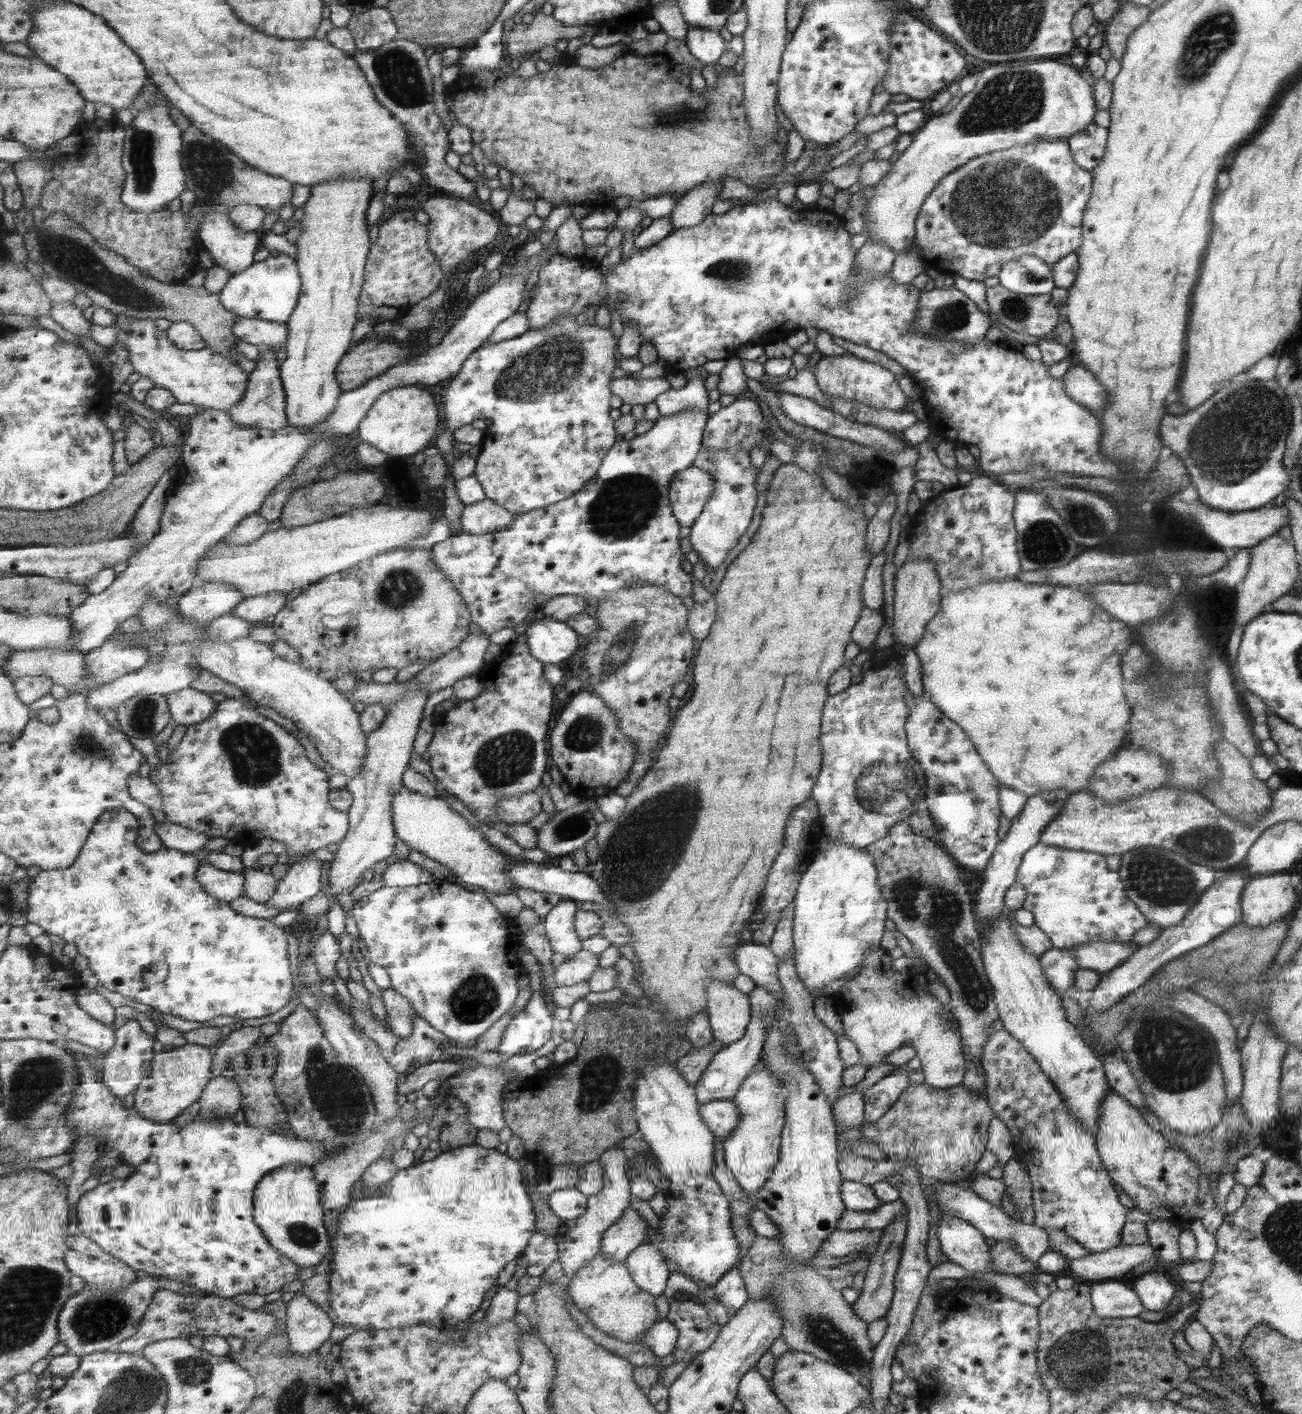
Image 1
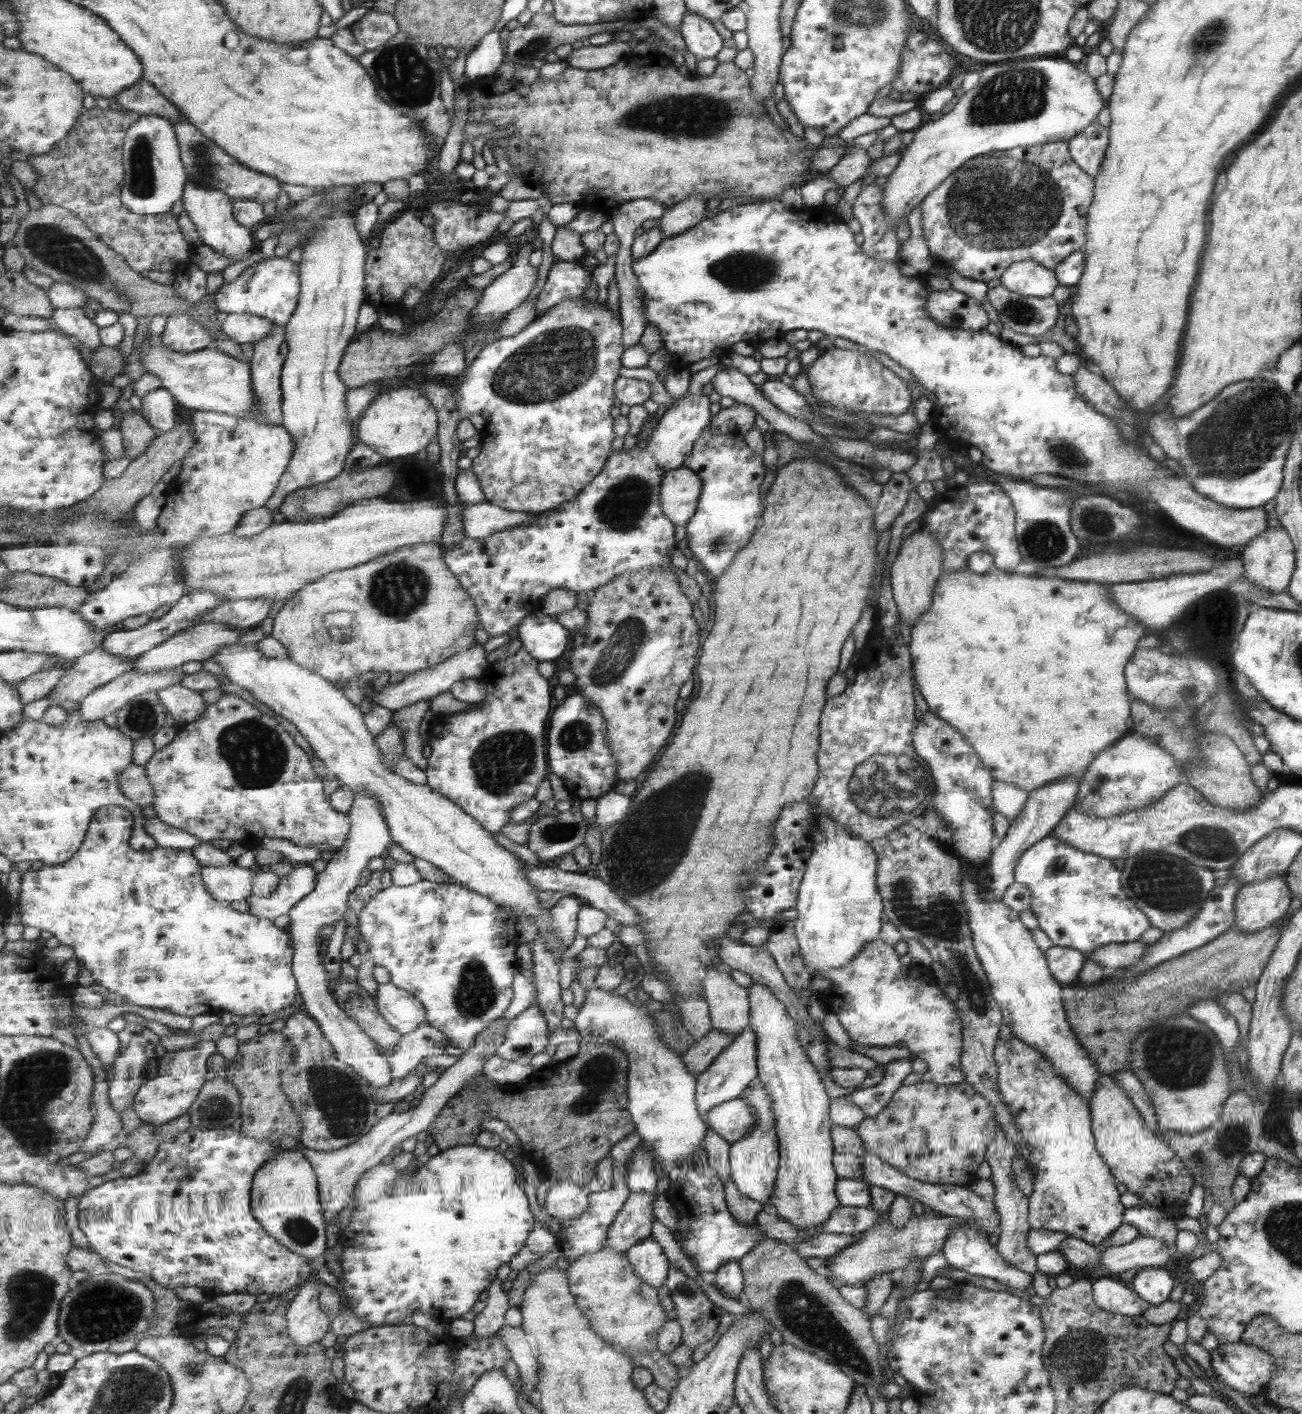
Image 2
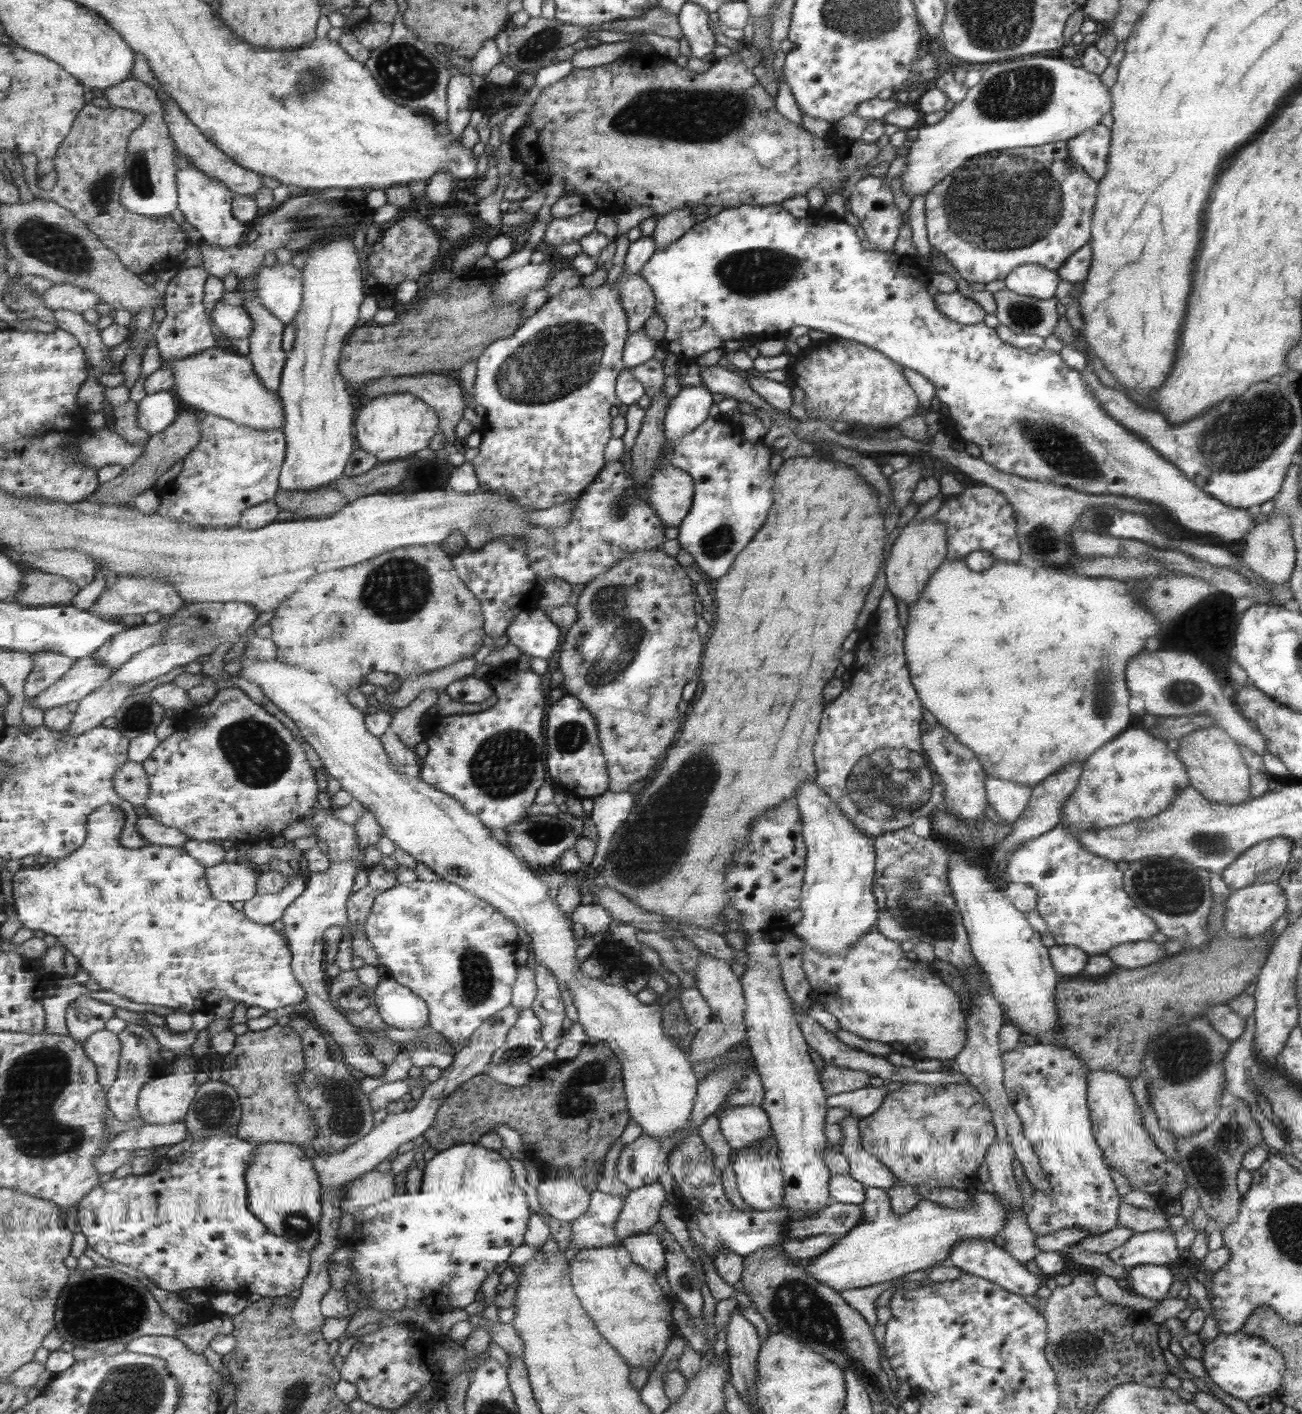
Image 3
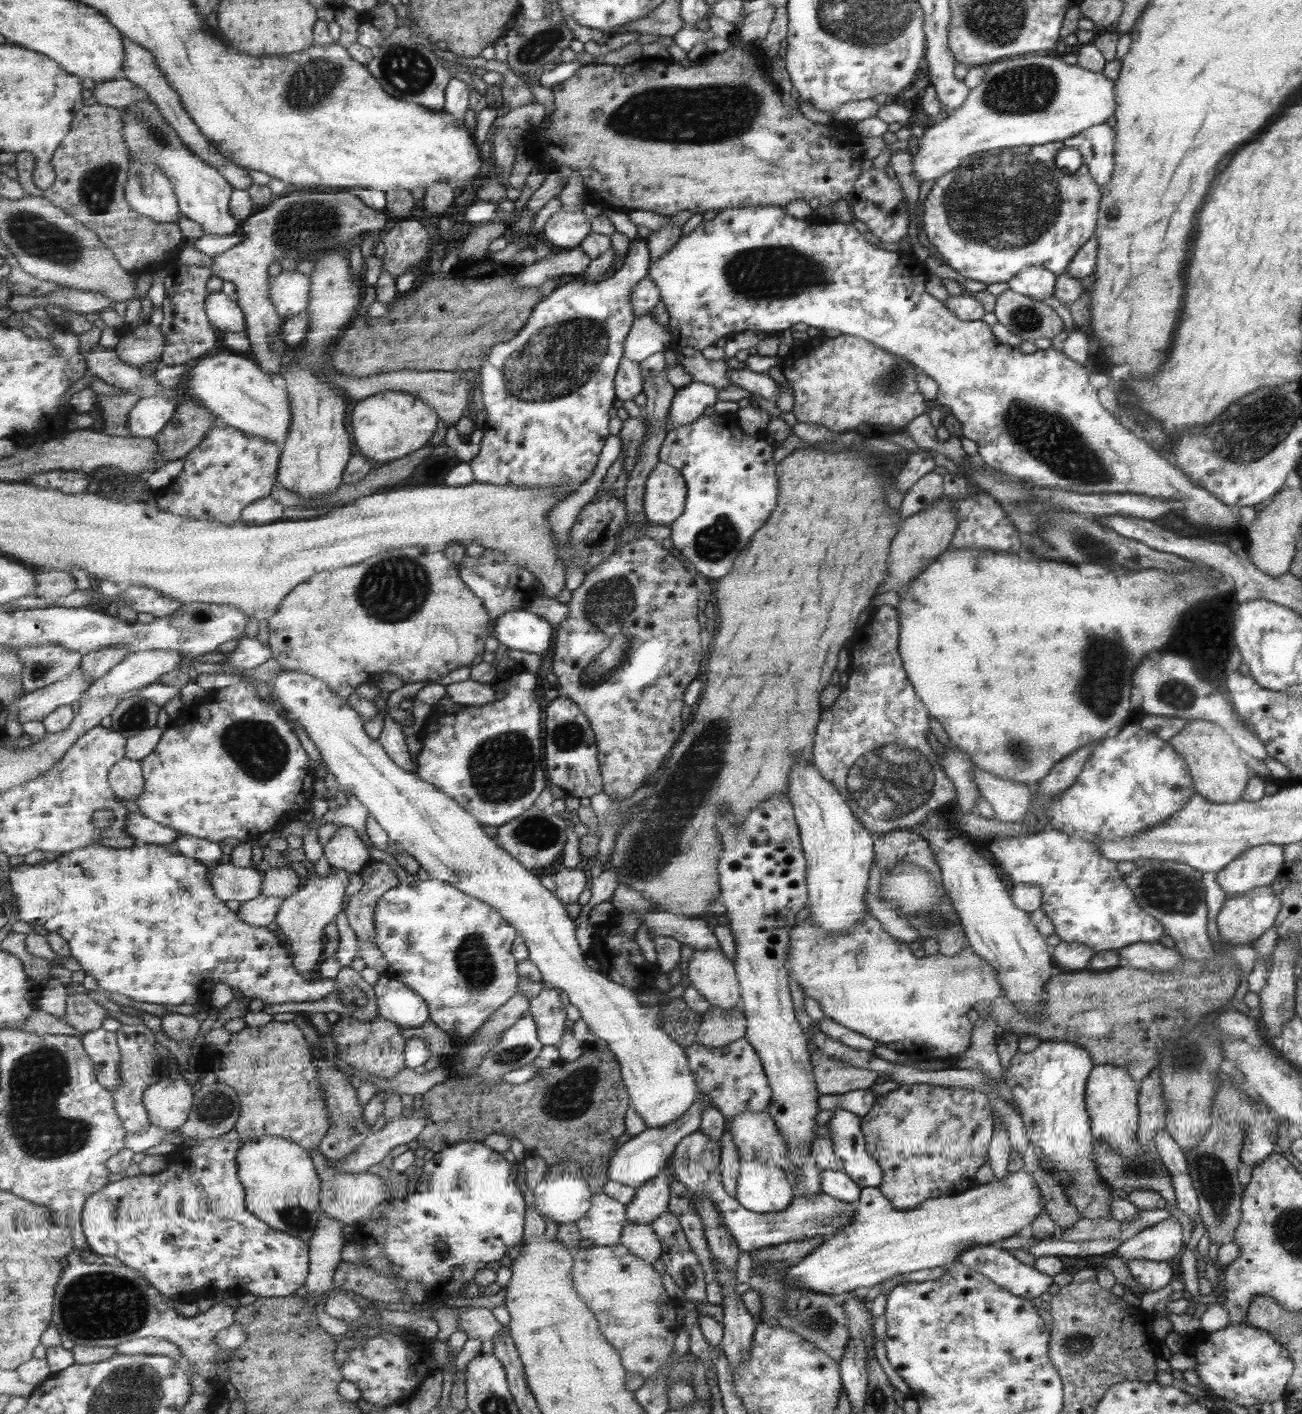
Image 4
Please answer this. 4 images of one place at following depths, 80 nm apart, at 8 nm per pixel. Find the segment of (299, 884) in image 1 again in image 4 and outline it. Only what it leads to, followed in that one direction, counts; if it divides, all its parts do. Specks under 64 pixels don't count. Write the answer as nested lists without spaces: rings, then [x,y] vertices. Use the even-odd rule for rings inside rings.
[[[263,894],[259,895],[257,898],[241,904],[238,909],[239,917],[249,926],[269,926],[271,922],[277,920],[285,899],[286,896],[267,897]]]

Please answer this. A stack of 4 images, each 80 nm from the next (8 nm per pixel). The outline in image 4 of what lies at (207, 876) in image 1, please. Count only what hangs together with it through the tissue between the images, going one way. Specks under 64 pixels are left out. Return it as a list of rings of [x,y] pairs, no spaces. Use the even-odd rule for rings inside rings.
[[[232,862],[219,864],[210,876],[215,893],[225,902],[237,900],[243,904],[263,894],[264,873],[255,866],[240,868]]]

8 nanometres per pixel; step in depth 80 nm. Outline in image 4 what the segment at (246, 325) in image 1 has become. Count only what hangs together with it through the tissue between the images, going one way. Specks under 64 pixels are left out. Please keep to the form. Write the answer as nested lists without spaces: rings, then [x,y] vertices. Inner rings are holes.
[[[222,291],[210,292],[206,300],[210,321],[219,331],[241,332],[246,330],[246,316],[237,300]]]

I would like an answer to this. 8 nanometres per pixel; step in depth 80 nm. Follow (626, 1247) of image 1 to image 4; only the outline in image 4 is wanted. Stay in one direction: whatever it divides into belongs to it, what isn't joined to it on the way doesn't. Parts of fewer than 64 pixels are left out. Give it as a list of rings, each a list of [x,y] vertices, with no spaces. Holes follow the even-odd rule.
[[[669,1156],[668,1165],[636,1190],[635,1197],[626,1205],[627,1223],[650,1224],[668,1210],[669,1182],[674,1178],[671,1169],[672,1162]]]

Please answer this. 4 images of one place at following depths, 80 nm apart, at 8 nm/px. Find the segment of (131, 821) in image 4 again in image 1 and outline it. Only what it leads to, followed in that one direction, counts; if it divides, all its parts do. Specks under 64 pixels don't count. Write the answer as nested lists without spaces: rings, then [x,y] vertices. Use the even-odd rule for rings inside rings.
[[[171,821],[155,823],[154,829],[163,839],[163,845],[166,848],[179,850],[187,854],[196,854],[209,842],[209,836]]]

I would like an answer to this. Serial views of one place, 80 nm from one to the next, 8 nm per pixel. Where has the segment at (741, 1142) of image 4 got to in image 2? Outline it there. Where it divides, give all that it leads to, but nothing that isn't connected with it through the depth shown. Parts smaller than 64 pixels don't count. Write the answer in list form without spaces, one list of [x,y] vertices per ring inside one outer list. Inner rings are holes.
[[[739,1097],[714,1106],[705,1117],[706,1126],[730,1144],[743,1138],[755,1125],[753,1109]]]

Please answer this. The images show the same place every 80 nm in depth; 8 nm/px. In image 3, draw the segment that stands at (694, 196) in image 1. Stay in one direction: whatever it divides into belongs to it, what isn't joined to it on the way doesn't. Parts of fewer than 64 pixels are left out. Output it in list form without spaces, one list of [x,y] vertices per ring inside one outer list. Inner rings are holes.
[[[684,206],[658,217],[651,238],[656,249],[669,246],[674,240],[683,236],[694,225],[693,216],[689,215],[693,206]]]

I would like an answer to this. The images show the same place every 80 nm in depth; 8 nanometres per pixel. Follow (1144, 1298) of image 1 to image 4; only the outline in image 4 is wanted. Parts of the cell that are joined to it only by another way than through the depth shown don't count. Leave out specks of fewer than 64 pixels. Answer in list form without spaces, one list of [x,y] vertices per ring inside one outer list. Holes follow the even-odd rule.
[[[1133,1259],[1128,1260],[1125,1266],[1145,1292],[1155,1292],[1155,1290],[1163,1288],[1171,1278],[1171,1268],[1165,1262]]]

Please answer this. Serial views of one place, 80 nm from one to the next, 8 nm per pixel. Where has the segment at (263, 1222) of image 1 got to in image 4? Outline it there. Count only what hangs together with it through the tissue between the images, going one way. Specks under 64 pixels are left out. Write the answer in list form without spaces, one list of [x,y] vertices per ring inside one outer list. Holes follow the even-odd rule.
[[[275,1135],[253,1137],[241,1140],[241,1143],[242,1148],[238,1150],[238,1175],[246,1189],[247,1210],[257,1218],[264,1220],[269,1226],[275,1227],[276,1231],[292,1234],[309,1243],[310,1238],[314,1237],[323,1215],[321,1207],[322,1178],[313,1164],[313,1158],[309,1151],[290,1138]]]

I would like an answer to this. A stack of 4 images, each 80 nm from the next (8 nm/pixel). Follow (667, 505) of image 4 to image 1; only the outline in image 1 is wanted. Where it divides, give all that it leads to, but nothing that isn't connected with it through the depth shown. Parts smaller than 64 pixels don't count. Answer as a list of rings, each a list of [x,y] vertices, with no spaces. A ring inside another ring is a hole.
[[[698,466],[678,471],[670,480],[671,511],[679,526],[690,527],[709,500],[714,480]]]

